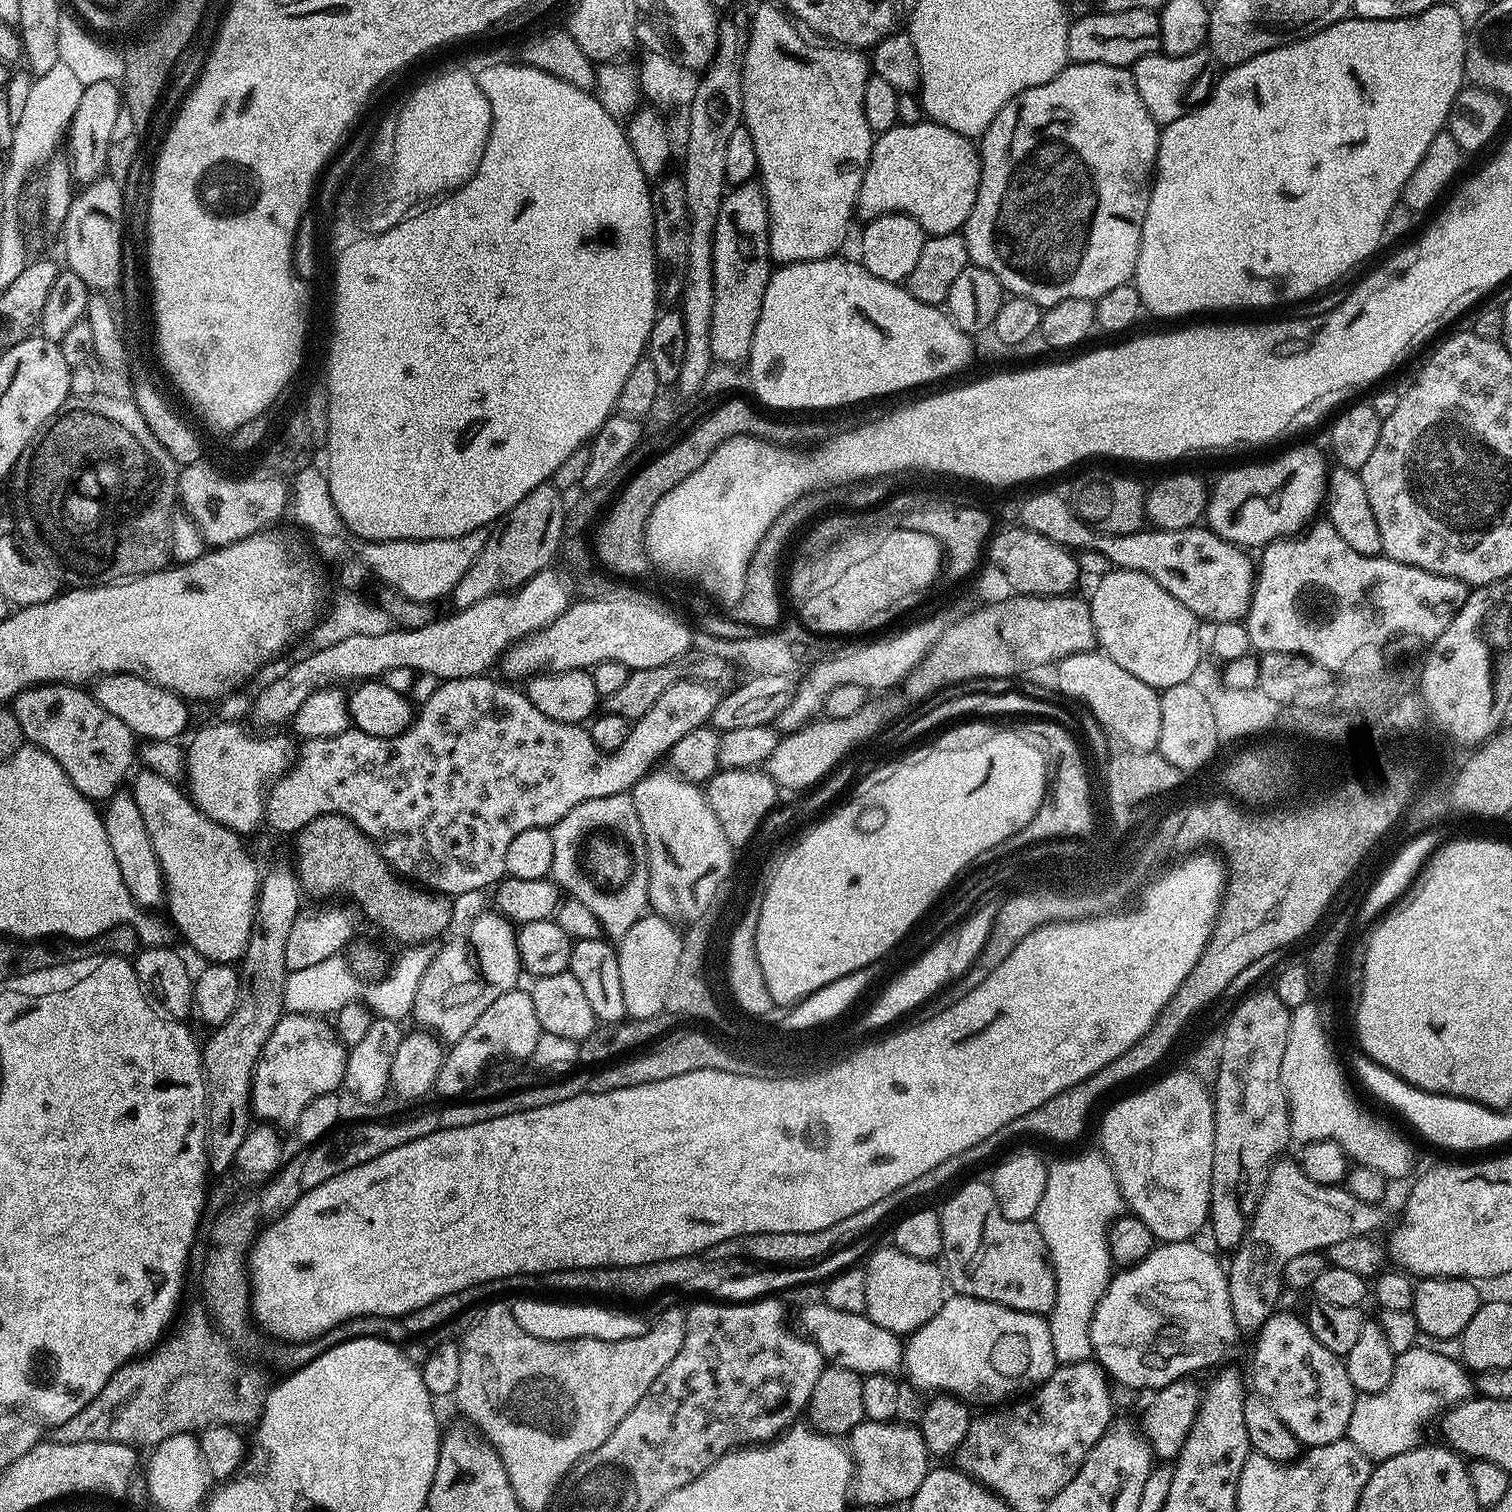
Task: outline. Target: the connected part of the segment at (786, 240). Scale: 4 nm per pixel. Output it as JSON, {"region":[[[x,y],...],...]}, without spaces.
{"region":[[[779,3],[776,4],[760,4],[756,8],[756,13],[751,13],[750,27],[748,29],[748,45],[746,46],[746,58],[742,66],[742,124],[750,130],[750,138],[754,138],[754,154],[758,154],[758,166],[756,171],[758,173],[758,183],[764,189],[764,197],[768,203],[768,233],[770,234],[770,256],[777,265],[783,266],[785,264],[793,264],[794,262],[810,262],[811,260],[827,260],[830,256],[835,256],[841,250],[840,247],[844,244],[844,239],[848,236],[848,227],[852,224],[852,216],[854,220],[854,213],[856,212],[856,199],[860,193],[862,186],[862,178],[866,174],[866,166],[870,162],[870,154],[872,153],[872,142],[874,134],[870,130],[870,126],[866,122],[866,114],[864,113],[864,95],[866,94],[866,82],[870,75],[870,60],[863,51],[855,48],[845,48],[843,46],[833,46],[828,42],[820,42],[824,44],[811,44],[802,33],[801,29],[794,23],[793,17]]]}

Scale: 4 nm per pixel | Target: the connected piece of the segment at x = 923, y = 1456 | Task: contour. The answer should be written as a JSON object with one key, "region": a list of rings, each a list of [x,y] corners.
{"region":[[[864,1421],[852,1428],[848,1435],[848,1449],[852,1454],[854,1467],[853,1497],[864,1506],[875,1508],[878,1505],[894,1506],[896,1502],[905,1503],[912,1499],[930,1470],[930,1457],[919,1429],[915,1426],[888,1421],[874,1423]]]}

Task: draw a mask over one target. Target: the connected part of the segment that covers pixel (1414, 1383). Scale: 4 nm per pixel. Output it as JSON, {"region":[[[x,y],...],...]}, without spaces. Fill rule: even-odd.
{"region":[[[1418,1344],[1395,1357],[1392,1378],[1382,1391],[1357,1395],[1354,1411],[1350,1414],[1346,1438],[1354,1442],[1354,1446],[1357,1446],[1358,1450],[1362,1450],[1374,1462],[1405,1453],[1406,1450],[1417,1447],[1421,1443],[1424,1428],[1432,1419],[1433,1423],[1453,1405],[1469,1399],[1473,1390],[1474,1382],[1471,1375],[1454,1356],[1452,1358]]]}

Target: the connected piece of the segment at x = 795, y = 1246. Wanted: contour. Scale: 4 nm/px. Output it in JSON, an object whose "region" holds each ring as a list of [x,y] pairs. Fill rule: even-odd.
{"region":[[[930,1170],[930,1173],[932,1176],[922,1174],[922,1178],[914,1178],[914,1182],[902,1186],[902,1190],[894,1190],[896,1196],[890,1194],[886,1198],[882,1198],[882,1202],[874,1202],[874,1206],[866,1206],[866,1210],[858,1210],[858,1214],[850,1214],[850,1218],[842,1218],[842,1222],[834,1222],[834,1226],[830,1226],[826,1230],[791,1232],[788,1235],[750,1234],[749,1236],[740,1236],[737,1240],[724,1241],[722,1252],[725,1252],[732,1260],[738,1259],[739,1256],[745,1256],[748,1260],[761,1260],[759,1263],[764,1266],[797,1266],[817,1261],[833,1250],[852,1244],[862,1236],[869,1235],[875,1224],[880,1224],[883,1220],[887,1221],[893,1215],[888,1208],[891,1208],[894,1213],[897,1211],[892,1204],[896,1205],[898,1210],[903,1209],[907,1200],[912,1200],[915,1196],[924,1196],[927,1192],[943,1189],[945,1186],[940,1183],[940,1180],[948,1184],[944,1178],[944,1176],[948,1176],[948,1172]]]}

